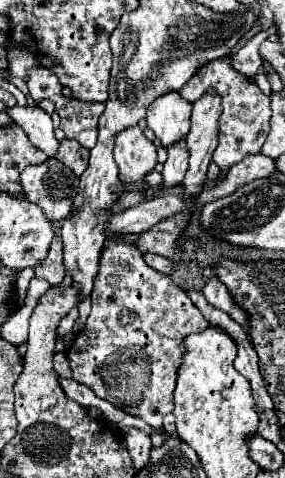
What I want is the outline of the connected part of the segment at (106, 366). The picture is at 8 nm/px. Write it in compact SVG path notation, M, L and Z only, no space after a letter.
M110 234L104 240L100 256L98 280L94 280L92 292L92 312L86 320L84 330L74 338L72 346L66 350L72 368L72 380L86 384L98 398L108 400L112 406L120 408L130 416L142 418L146 424L160 428L162 418L172 412L172 392L176 386L176 370L182 358L182 338L192 332L200 332L208 326L202 312L192 304L188 294L174 286L172 280L146 266L140 250L134 242L124 242L120 234Z

